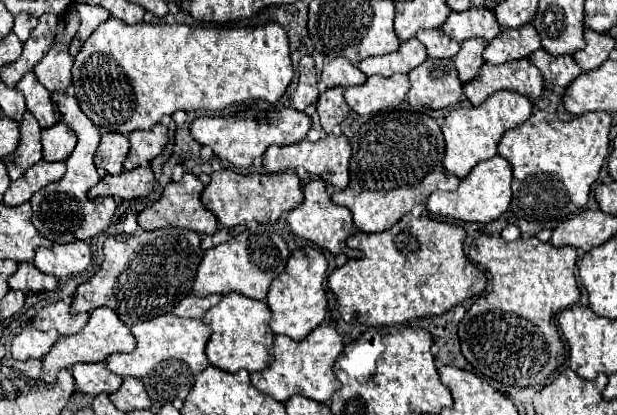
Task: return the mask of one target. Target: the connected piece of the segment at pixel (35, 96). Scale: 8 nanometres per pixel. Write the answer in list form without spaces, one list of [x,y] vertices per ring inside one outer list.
[[[26,73],[16,87],[24,95],[28,111],[36,117],[40,127],[42,129],[52,127],[56,123],[56,117],[54,117],[54,105],[52,105],[50,93],[46,93],[46,89],[42,89],[42,85],[34,77],[34,73]]]

